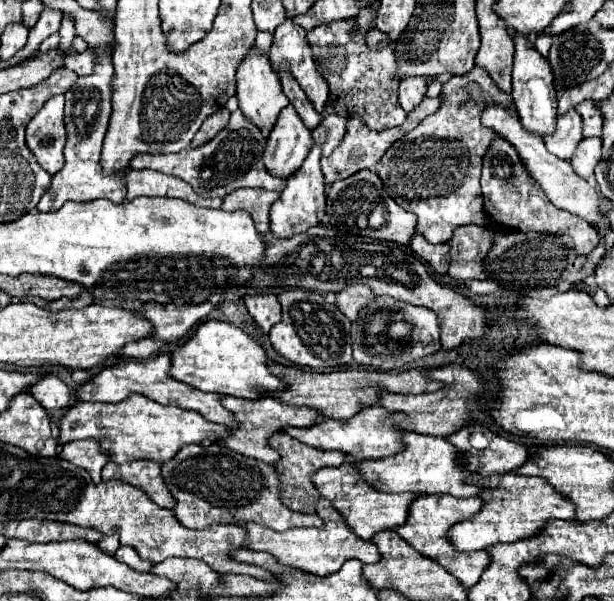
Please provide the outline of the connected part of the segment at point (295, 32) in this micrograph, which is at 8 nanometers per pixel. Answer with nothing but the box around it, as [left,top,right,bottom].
[269,21,329,113]

